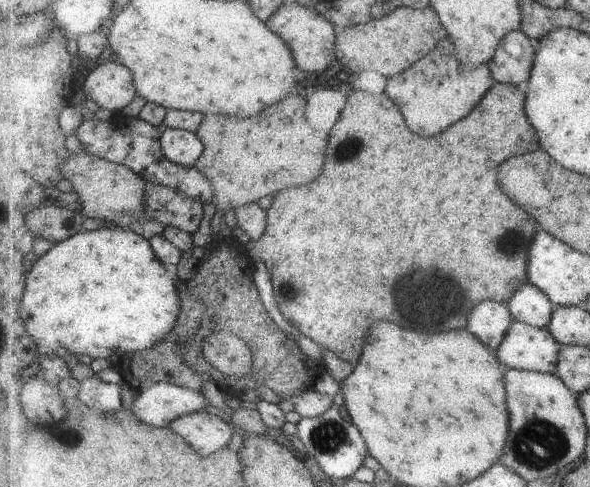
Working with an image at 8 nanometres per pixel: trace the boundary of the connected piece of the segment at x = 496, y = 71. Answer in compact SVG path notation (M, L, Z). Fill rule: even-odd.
M522 30L511 31L500 41L496 55L489 63L492 77L497 83L504 82L523 88L532 75L534 59L536 59L538 49L540 49L540 41L528 37Z

